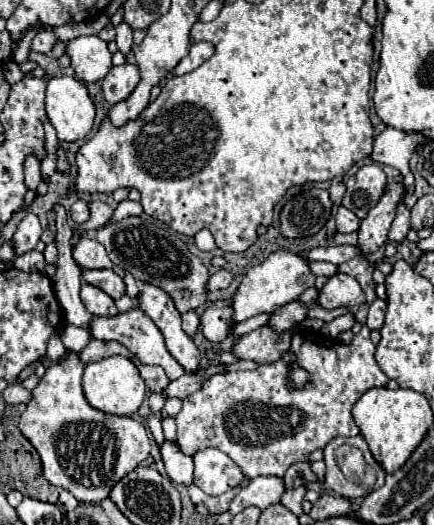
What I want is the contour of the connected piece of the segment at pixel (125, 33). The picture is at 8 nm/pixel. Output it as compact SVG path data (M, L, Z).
M124 22L116 28L116 44L124 56L128 56L128 52L132 50L132 30Z

